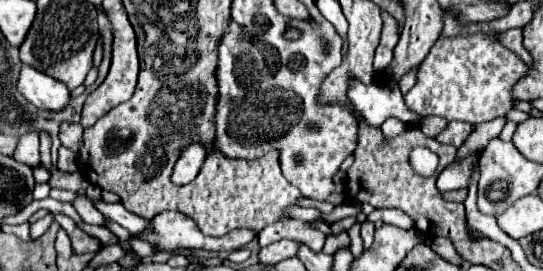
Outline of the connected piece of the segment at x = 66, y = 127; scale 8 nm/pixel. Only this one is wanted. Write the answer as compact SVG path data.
M63 122L60 126L59 139L62 146L78 153L83 145L83 127L79 123Z

